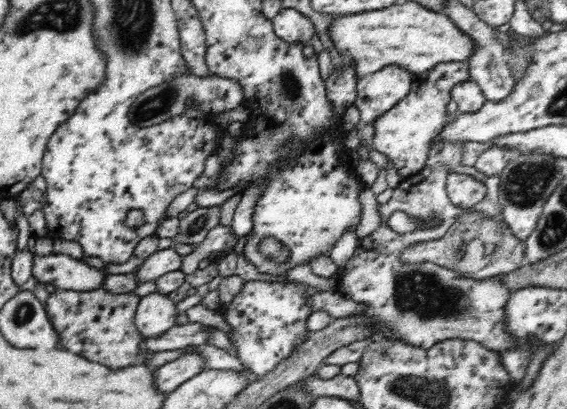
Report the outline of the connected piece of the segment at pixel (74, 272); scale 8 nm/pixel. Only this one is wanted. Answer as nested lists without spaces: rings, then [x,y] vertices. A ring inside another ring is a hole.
[[[33,254],[32,257],[31,277],[37,279],[39,284],[47,285],[50,290],[91,291],[100,287],[105,274],[107,273],[97,272],[94,268],[89,268],[83,260],[74,259],[67,254]]]

